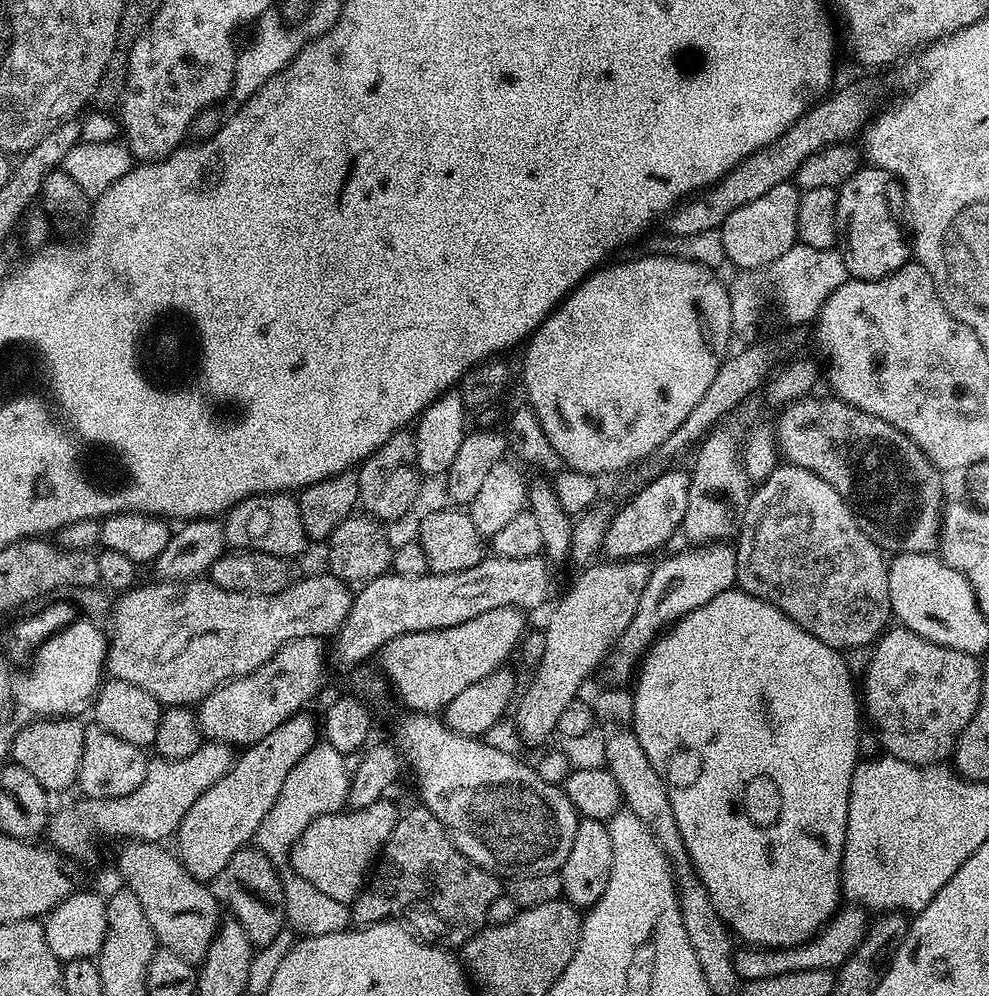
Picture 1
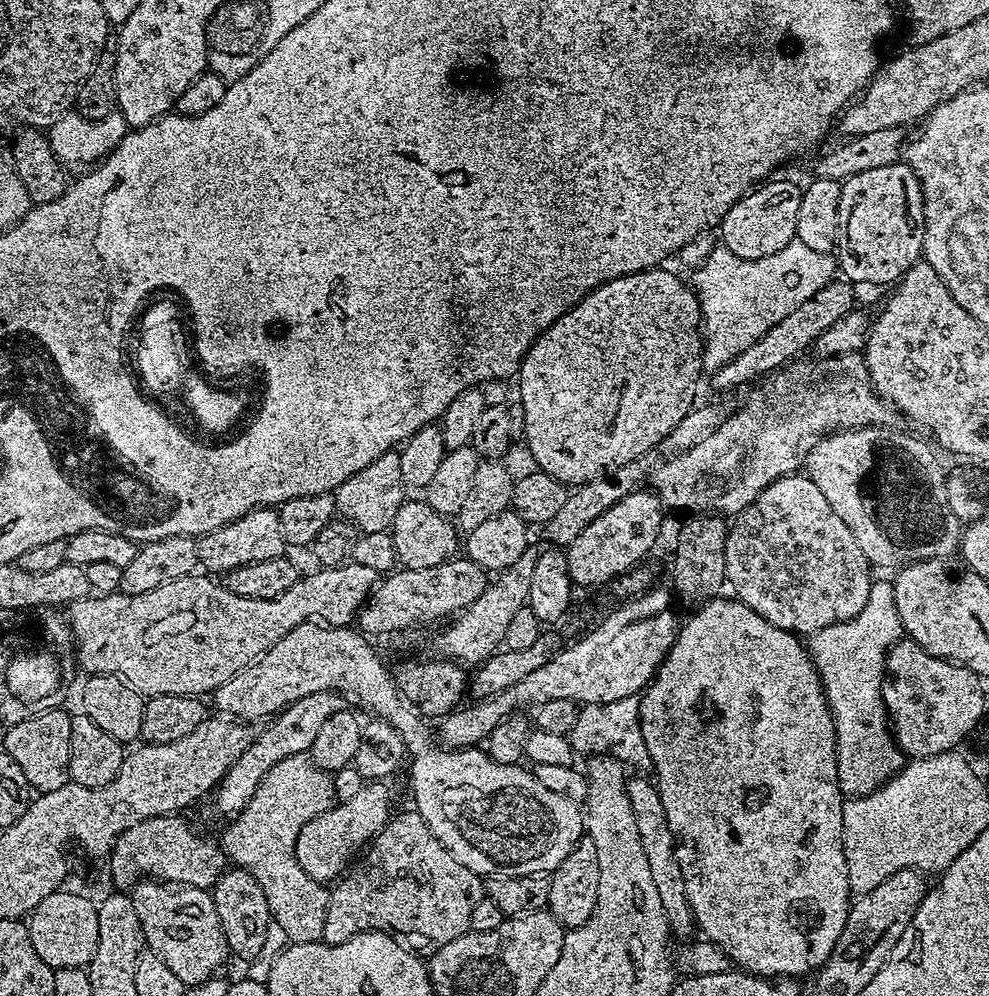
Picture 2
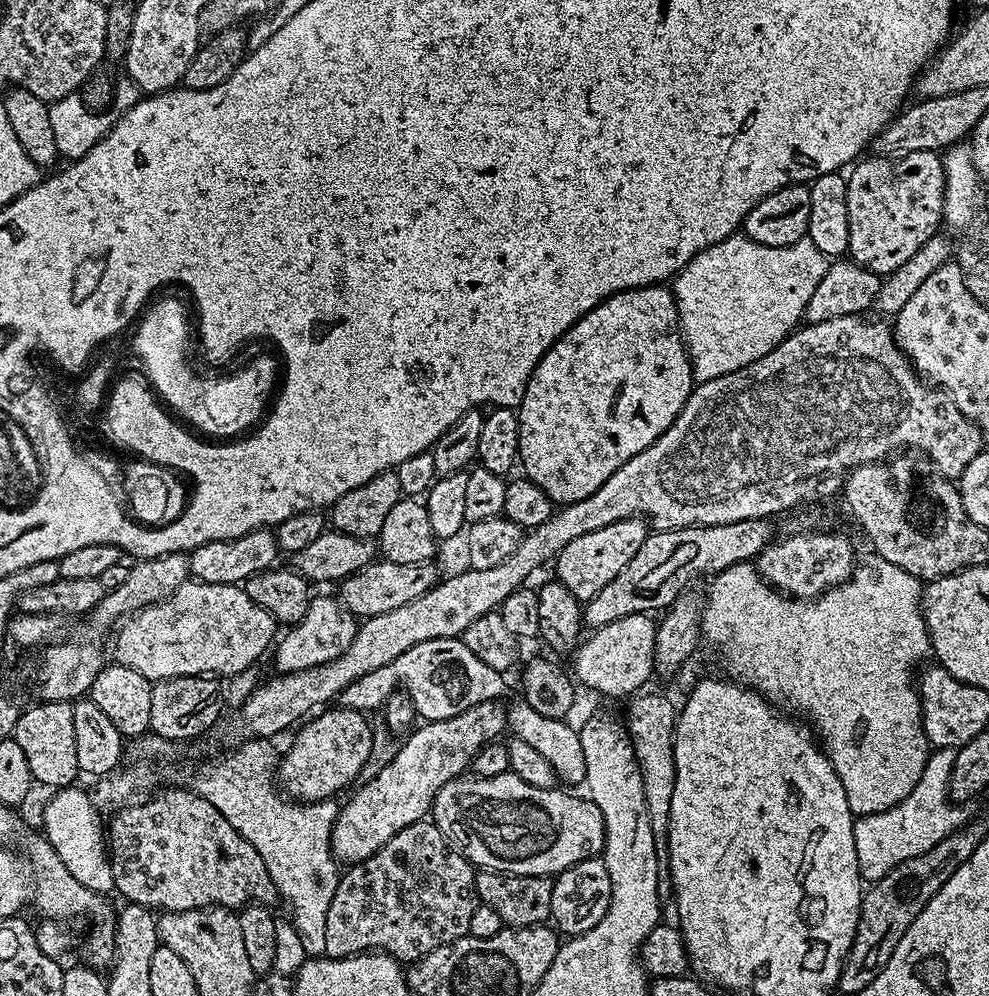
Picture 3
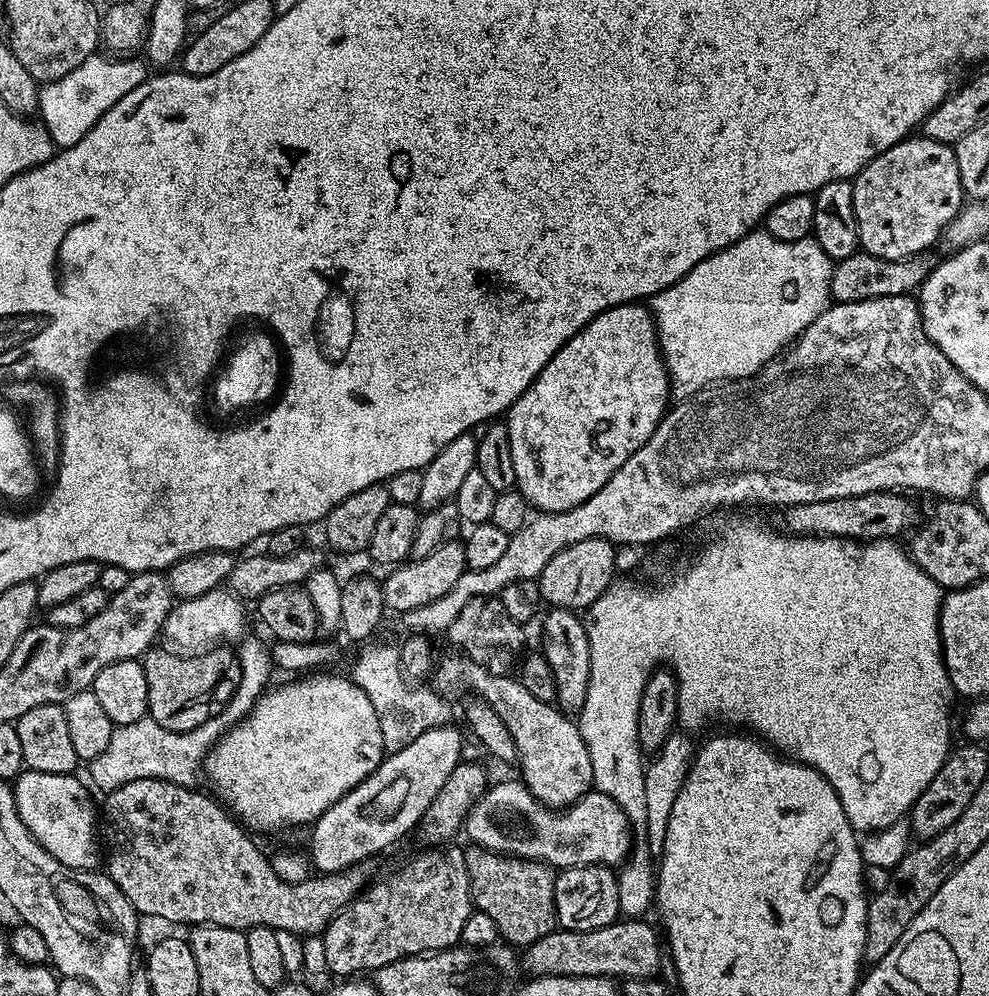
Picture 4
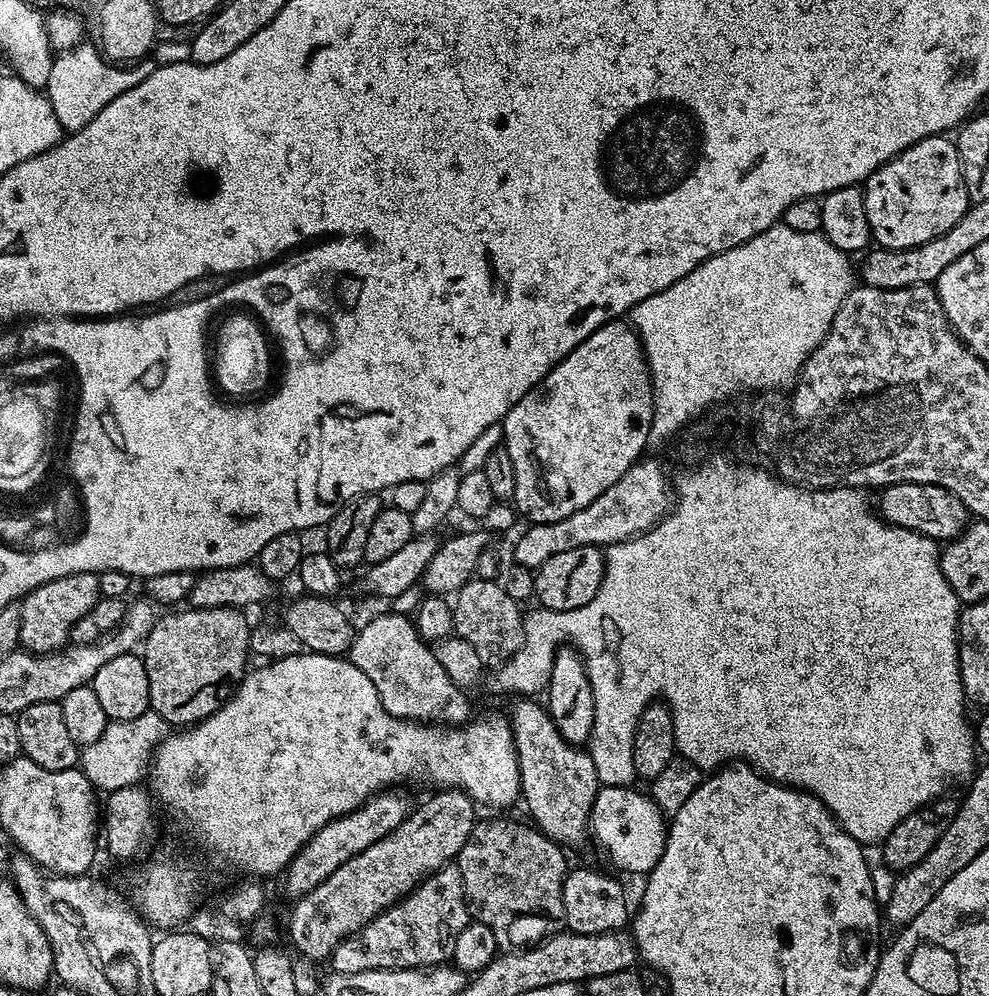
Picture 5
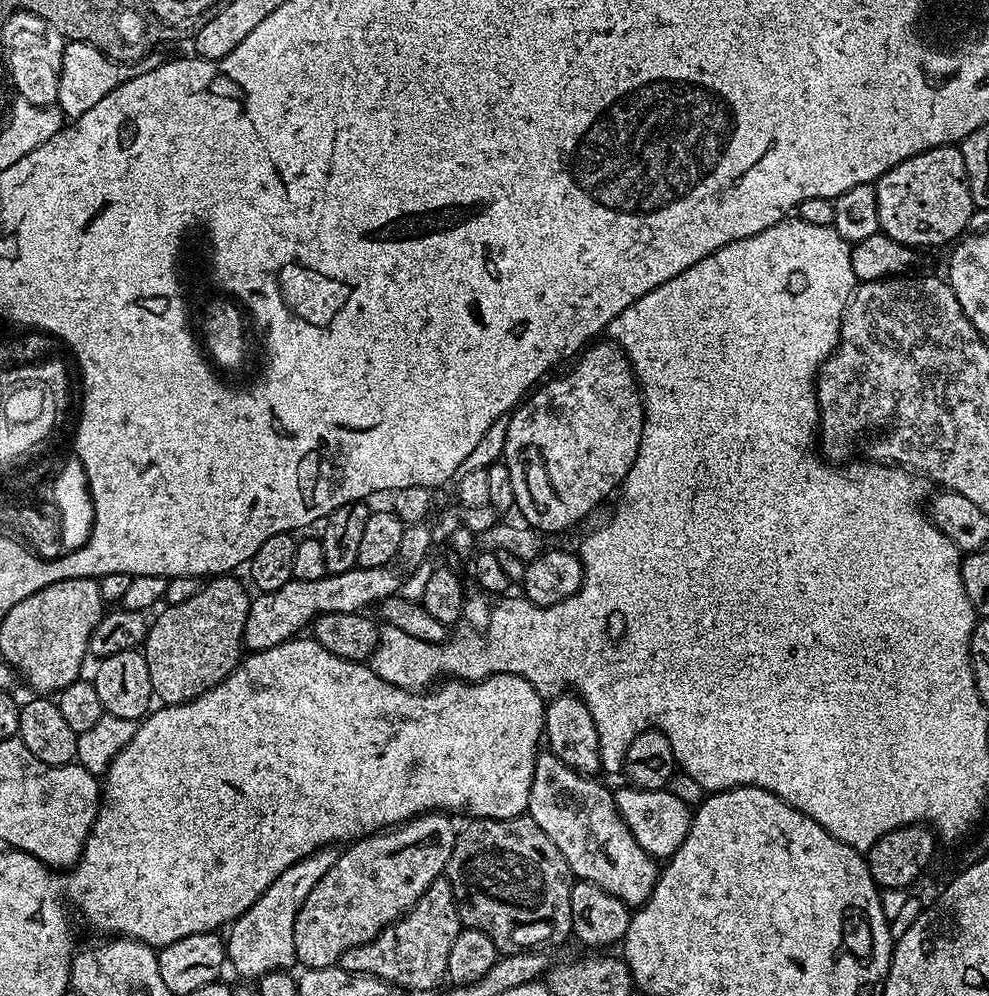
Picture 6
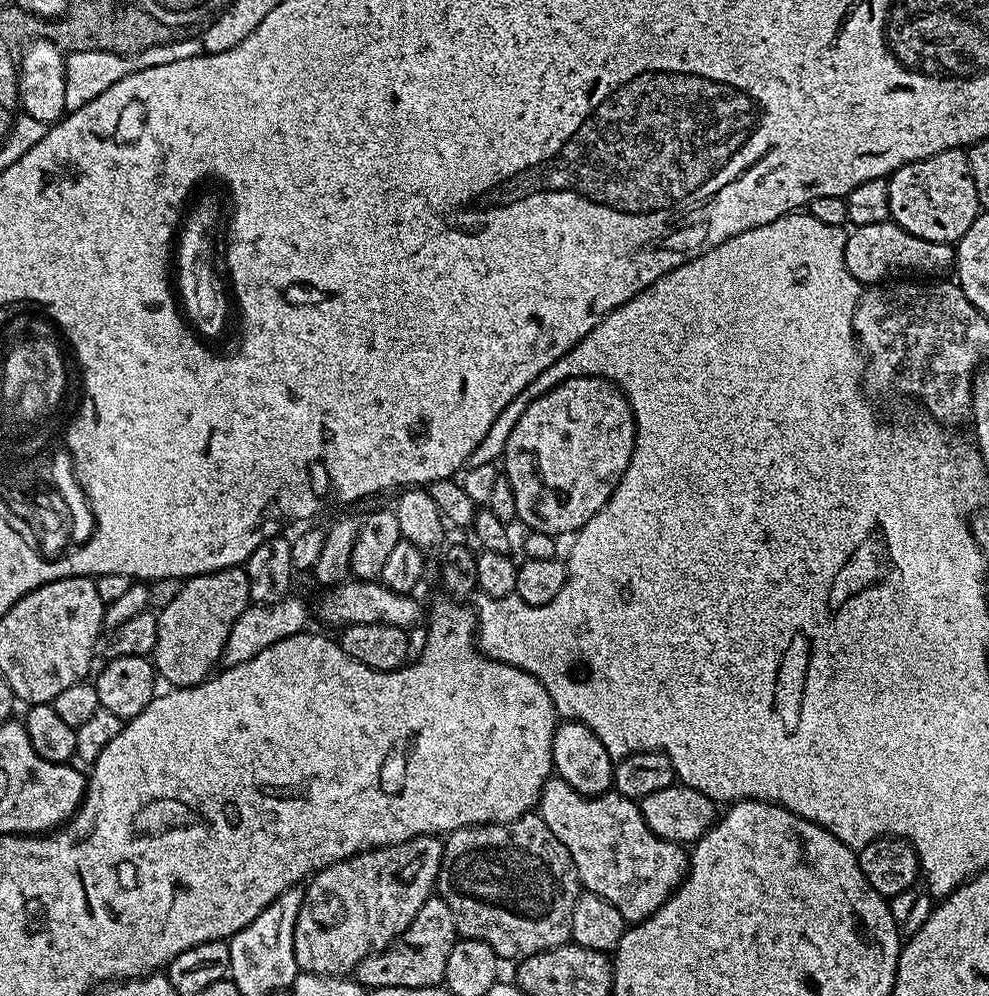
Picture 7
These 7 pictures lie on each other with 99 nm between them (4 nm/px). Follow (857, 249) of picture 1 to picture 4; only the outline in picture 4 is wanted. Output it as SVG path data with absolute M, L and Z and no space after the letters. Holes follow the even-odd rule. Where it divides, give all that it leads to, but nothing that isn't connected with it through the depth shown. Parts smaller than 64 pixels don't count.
M923 134L899 140L890 150L878 154L854 177L852 189L860 248L887 260L927 253L966 200L955 147L934 142Z

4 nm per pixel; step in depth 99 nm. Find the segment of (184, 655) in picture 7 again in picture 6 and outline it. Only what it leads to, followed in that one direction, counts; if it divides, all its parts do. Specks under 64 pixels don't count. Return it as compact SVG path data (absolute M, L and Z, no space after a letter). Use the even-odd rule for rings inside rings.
M221 574L209 579L196 591L194 598L167 605L163 609L165 612L157 620L151 621L142 651L146 658L146 666L150 666L150 682L157 701L164 704L184 704L187 700L198 698L221 684L240 664L246 614L250 610L252 600L236 578L232 574Z

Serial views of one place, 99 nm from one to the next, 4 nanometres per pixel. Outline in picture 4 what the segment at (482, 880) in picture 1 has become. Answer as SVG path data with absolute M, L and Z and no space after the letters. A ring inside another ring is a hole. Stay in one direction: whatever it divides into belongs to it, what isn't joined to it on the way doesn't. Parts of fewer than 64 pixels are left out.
M456 846L425 847L425 852L410 857L401 868L386 873L381 880L373 879L357 899L346 905L326 925L322 939L326 946L326 966L333 977L336 975L340 976L336 978L356 978L407 956L442 952L461 943L462 928L474 911L474 905L470 878L466 870L465 849L452 847Z

